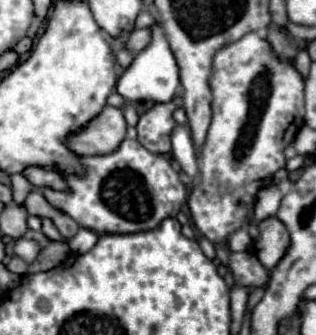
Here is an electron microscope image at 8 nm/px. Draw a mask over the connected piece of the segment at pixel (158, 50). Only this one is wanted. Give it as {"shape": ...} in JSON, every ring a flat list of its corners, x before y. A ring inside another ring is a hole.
{"shape":[[159,23,151,25,151,43,135,55,133,63,125,69,121,79,117,81,116,90,127,99,127,101,137,101,137,99,149,99,157,103,169,103,175,101,179,95,179,65,175,61,175,55,167,43,165,31]]}

